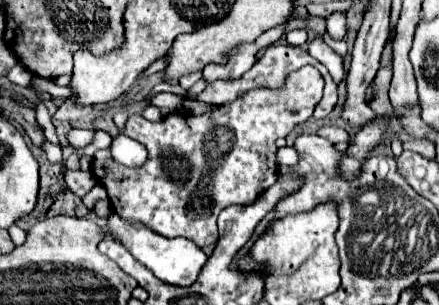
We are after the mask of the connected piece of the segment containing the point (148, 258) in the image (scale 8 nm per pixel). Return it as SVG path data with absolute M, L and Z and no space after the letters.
M112 214L108 218L108 224L110 224L110 234L114 238L118 238L136 256L138 262L142 262L146 268L150 268L154 272L154 276L158 276L166 284L192 286L198 280L200 270L208 262L208 256L204 254L204 250L186 238L164 238L146 226L128 224L118 214Z

